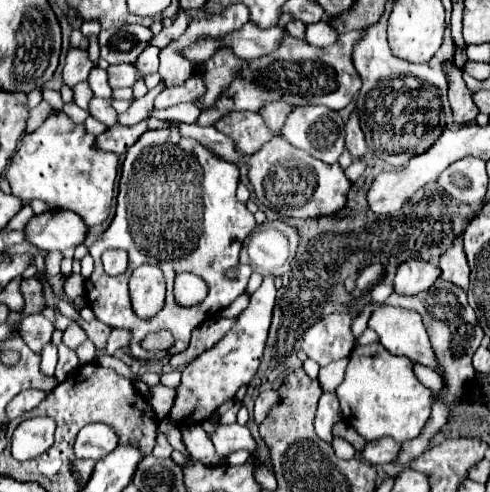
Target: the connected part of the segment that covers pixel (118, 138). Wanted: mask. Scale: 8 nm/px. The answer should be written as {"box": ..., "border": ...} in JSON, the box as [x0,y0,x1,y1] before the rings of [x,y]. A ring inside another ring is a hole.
{"box":[96,117,168,155],"border":[[[154,117],[144,119],[132,127],[126,125],[112,125],[108,127],[102,135],[96,137],[96,147],[98,151],[106,151],[106,153],[116,153],[122,155],[128,151],[130,145],[134,145],[138,141],[138,135],[142,135],[142,131],[154,129],[154,127],[168,127],[168,121],[158,121]]]}

